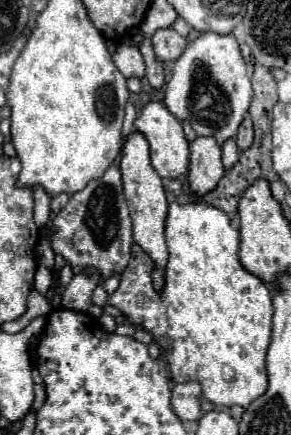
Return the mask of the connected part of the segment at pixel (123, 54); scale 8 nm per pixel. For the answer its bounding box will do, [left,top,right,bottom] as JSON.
[112,47,144,79]

